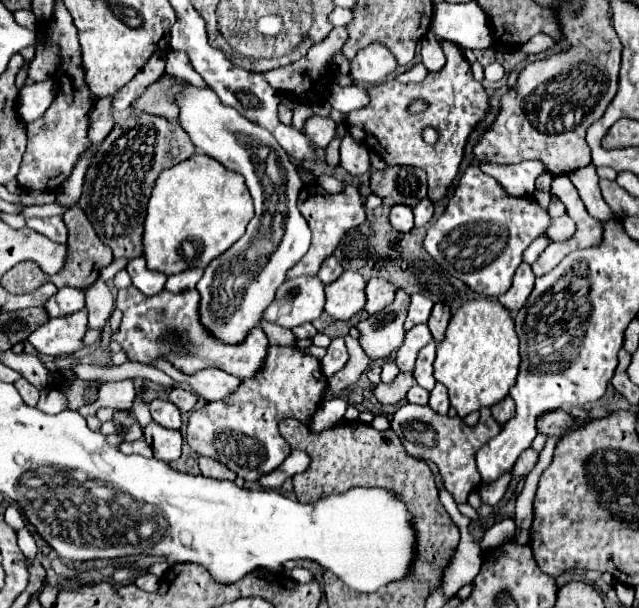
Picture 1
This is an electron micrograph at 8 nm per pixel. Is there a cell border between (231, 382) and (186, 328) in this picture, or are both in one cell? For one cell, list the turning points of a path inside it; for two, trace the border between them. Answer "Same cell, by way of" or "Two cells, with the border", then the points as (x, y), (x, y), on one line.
Two cells, with the border (151, 365), (155, 360), (163, 358), (163, 360), (171, 362), (185, 376), (193, 376), (193, 374), (201, 370), (213, 367), (220, 368), (242, 379)

